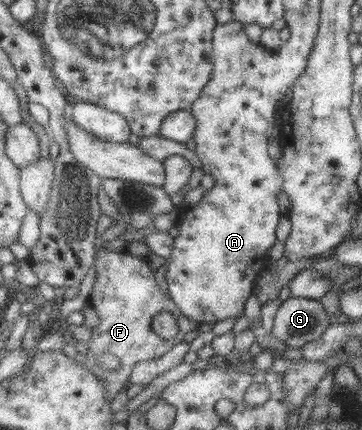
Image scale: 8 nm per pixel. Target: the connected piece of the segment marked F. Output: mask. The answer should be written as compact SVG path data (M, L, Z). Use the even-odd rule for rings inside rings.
M99 245L96 265L96 279L89 297L89 303L100 317L99 324L92 329L87 345L90 350L86 354L84 365L97 374L97 378L107 384L106 398L113 399L127 384L137 363L144 360L161 358L175 345L183 342L185 336L198 329L198 321L185 316L170 294L164 294L157 284L155 269L147 261L147 257L134 256L129 252L109 251ZM167 311L177 318L178 333L171 339L161 338L153 332L151 320L155 314ZM103 354L113 354L119 358L120 366L115 370L107 370L97 362Z

